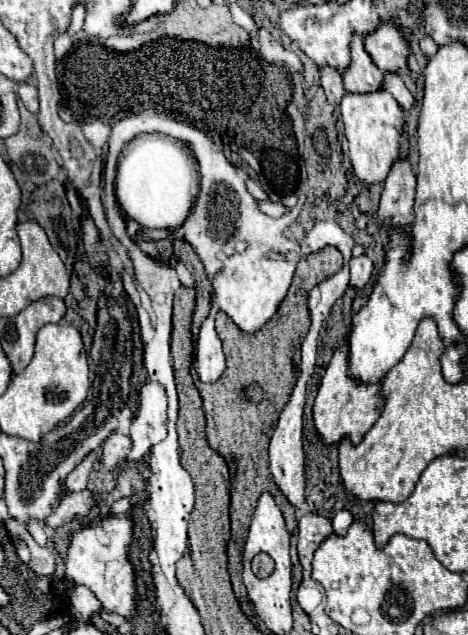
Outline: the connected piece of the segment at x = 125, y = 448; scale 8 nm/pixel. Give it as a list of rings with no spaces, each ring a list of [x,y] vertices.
[[[112,432],[102,444],[102,458],[100,458],[102,470],[114,470],[122,460],[126,460],[130,446],[132,442],[128,436]]]

